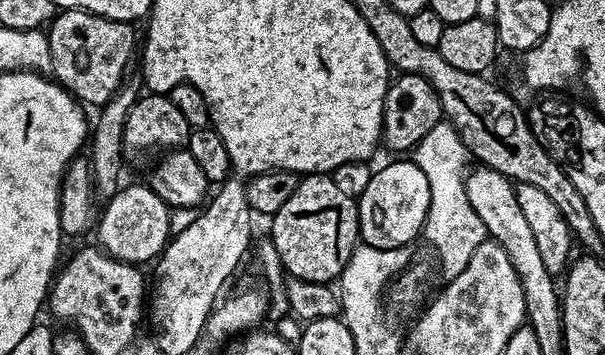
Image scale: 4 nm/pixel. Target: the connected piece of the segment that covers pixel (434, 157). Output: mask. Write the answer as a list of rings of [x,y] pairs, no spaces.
[[[444,120],[429,128],[429,133],[415,145],[413,157],[414,169],[422,174],[425,180],[429,180],[431,197],[422,237],[427,238],[429,245],[435,246],[435,254],[439,257],[444,279],[450,280],[457,276],[457,272],[465,269],[465,264],[469,264],[468,257],[473,256],[473,252],[477,252],[477,248],[489,238],[485,224],[481,224],[481,216],[473,212],[465,196],[463,180],[469,169],[467,145],[450,122]]]

